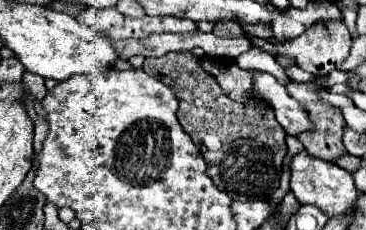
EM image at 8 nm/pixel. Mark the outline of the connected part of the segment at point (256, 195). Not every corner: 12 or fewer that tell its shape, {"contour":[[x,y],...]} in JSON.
{"contour":[[190,51],[144,59],[234,201],[278,189],[286,133],[230,101]]}

